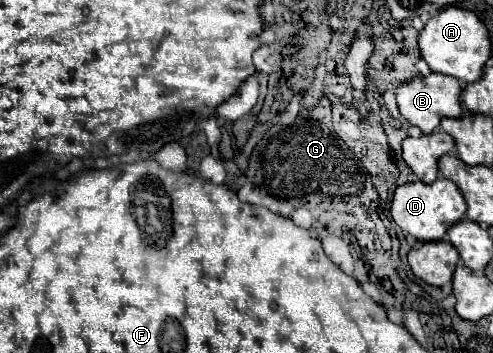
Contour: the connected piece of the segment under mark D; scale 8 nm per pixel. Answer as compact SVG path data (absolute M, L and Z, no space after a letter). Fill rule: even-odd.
M439 177L433 183L407 183L395 189L393 195L393 205L391 205L391 215L393 221L409 235L413 235L417 241L421 243L429 243L429 241L441 241L445 237L445 231L459 223L465 217L467 205L465 199L461 195L461 191L457 189L455 183L451 183L449 179Z

